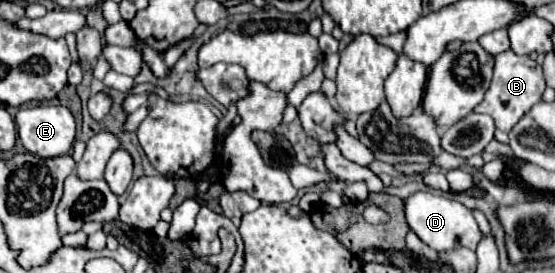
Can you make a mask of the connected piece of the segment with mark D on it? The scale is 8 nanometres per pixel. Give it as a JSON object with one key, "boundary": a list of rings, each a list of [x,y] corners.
{"boundary":[[[442,191],[417,192],[409,195],[405,199],[405,221],[409,225],[411,231],[415,231],[415,235],[429,245],[435,251],[451,251],[457,247],[469,247],[469,249],[477,249],[479,241],[481,241],[481,231],[479,225],[471,213],[471,209],[467,209],[465,205],[461,205],[454,199],[445,197]]]}

